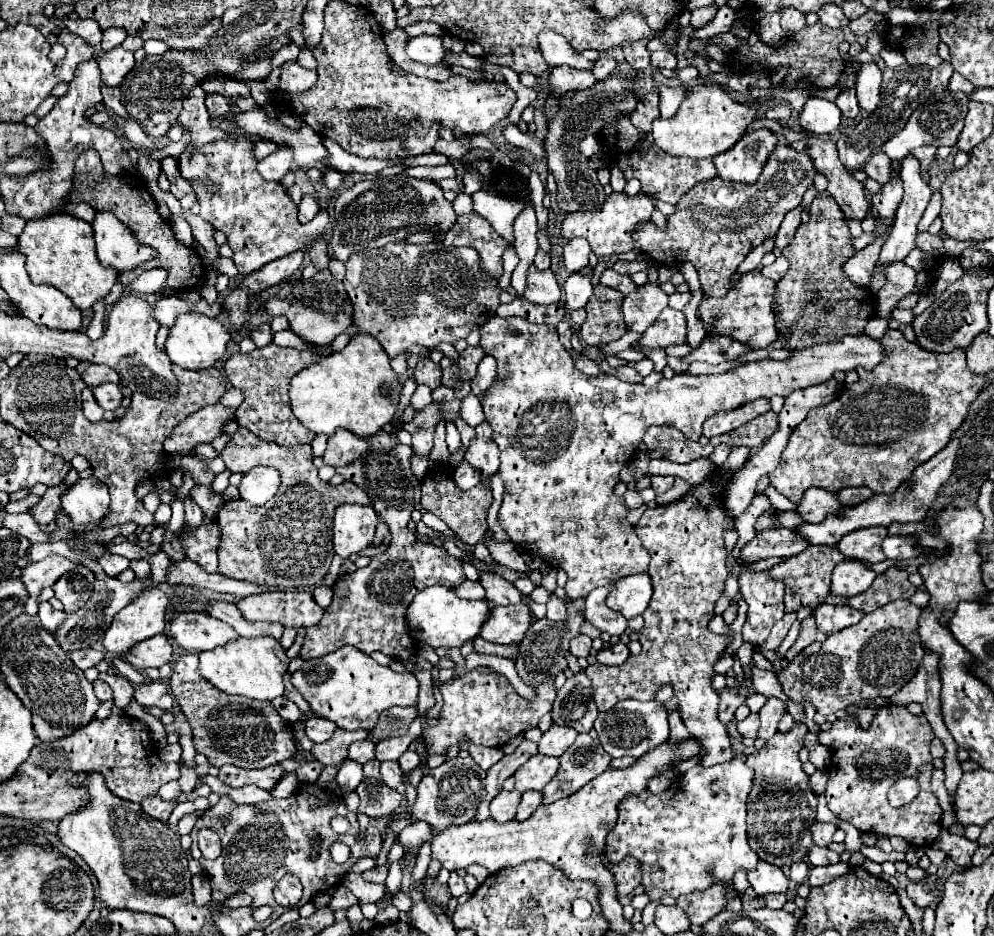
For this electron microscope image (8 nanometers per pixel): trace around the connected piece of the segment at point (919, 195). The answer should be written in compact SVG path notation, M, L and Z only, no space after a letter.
M905 158L903 164L901 164L901 178L903 178L903 186L905 186L905 196L903 196L903 202L897 210L897 216L895 216L895 224L889 232L889 238L885 240L883 248L881 248L881 254L879 254L879 260L877 260L877 268L881 270L881 274L885 274L885 266L891 264L891 262L901 262L909 256L909 252L915 248L915 236L917 236L917 222L921 220L923 216L923 210L927 208L929 204L929 198L931 198L931 188L927 186L927 182L923 182L921 174L919 174L919 160L917 158Z

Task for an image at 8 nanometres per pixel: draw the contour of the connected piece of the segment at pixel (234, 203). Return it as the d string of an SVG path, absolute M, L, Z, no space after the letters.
M231 132L225 138L205 144L201 150L185 150L179 156L179 170L185 180L189 180L195 188L197 202L201 204L201 218L211 222L217 230L227 236L227 244L233 248L233 262L241 274L257 272L263 264L283 258L291 252L303 250L315 237L323 234L330 222L330 217L325 209L321 209L308 224L299 224L297 220L297 206L289 200L287 192L277 182L267 182L257 172L257 158L253 156L255 138L247 134Z

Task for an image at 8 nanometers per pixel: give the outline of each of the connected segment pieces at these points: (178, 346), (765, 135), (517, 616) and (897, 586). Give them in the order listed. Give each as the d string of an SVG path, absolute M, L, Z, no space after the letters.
M191 310L191 312L177 316L177 320L169 332L165 350L167 350L167 356L171 358L171 362L181 368L207 370L207 368L213 368L217 364L217 360L223 358L229 340L231 340L231 334L217 318L209 318L205 314Z
M763 128L747 132L731 150L713 158L719 178L753 184L775 146L777 136L771 130Z
M525 602L515 606L493 606L491 618L481 628L481 638L495 644L519 644L531 628L531 610Z
M891 566L887 572L879 574L873 584L869 586L869 590L857 594L857 598L849 598L849 602L841 602L841 598L837 598L837 594L829 594L829 598L825 598L825 604L849 604L865 614L889 604L891 600L897 598L911 598L917 588L907 580L907 572L901 570L899 566Z

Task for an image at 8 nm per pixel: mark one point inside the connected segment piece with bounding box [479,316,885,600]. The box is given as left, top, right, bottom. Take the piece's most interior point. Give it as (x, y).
(561, 433)

